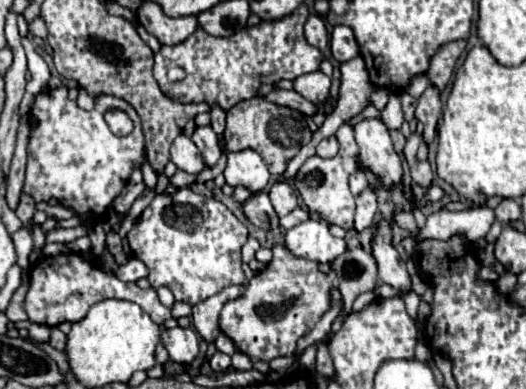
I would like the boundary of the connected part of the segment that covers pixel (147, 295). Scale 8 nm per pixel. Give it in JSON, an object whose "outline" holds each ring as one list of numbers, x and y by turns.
{"outline":[[74,252,58,254,58,256,44,256,30,268,30,288,24,300,24,310,28,318,36,324,44,324,44,326,58,326,62,322,74,324,86,316,90,306,106,298,136,302,142,310,150,314,150,318,156,324,164,324,166,320,172,318,170,308,166,308,158,300,158,294,154,288,144,290,136,282,122,282,114,274,104,272,102,268,94,266,92,262,88,262,86,258]]}

